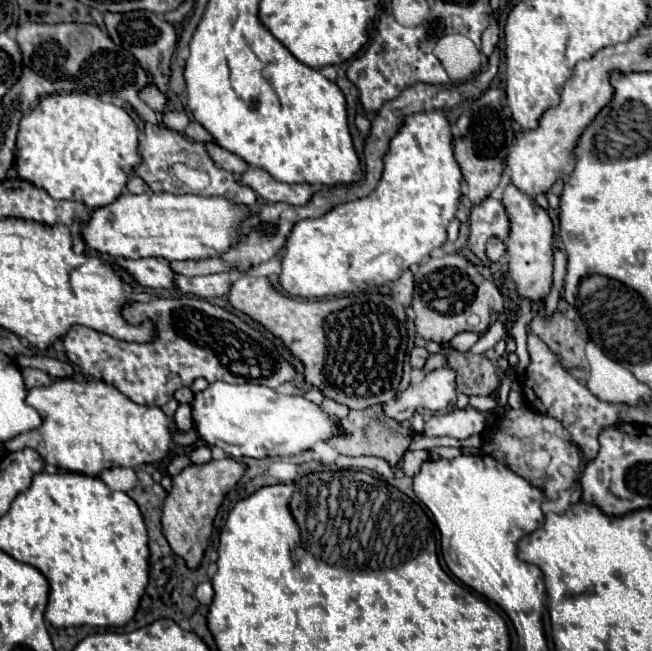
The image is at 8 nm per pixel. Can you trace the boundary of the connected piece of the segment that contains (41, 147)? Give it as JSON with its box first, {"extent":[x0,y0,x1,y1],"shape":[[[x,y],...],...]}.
{"extent":[14,94,142,210],"shape":[[[52,94],[40,100],[40,104],[24,116],[16,140],[14,168],[22,180],[28,180],[44,188],[54,200],[76,200],[96,210],[112,204],[126,188],[132,170],[142,162],[138,152],[138,126],[132,116],[114,104],[106,104],[92,94]]]}

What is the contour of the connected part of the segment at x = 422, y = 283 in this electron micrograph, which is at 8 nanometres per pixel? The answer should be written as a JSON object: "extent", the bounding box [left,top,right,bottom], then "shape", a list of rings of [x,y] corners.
{"extent":[414,254,504,342],"shape":[[[462,254],[432,256],[428,258],[428,262],[422,262],[414,272],[414,324],[424,340],[448,342],[460,332],[474,330],[474,326],[468,322],[472,314],[476,316],[476,332],[482,334],[490,326],[490,310],[494,310],[498,302],[504,306],[500,288],[494,282],[486,280]]]}

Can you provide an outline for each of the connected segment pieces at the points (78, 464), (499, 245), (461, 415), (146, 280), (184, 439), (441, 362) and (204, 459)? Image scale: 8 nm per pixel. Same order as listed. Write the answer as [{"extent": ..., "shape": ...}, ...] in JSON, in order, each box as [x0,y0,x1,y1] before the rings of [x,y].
[{"extent":[4,378,178,476],"shape":[[[70,378],[54,380],[46,388],[32,388],[28,392],[26,402],[38,410],[38,414],[42,416],[42,426],[6,442],[4,444],[6,450],[14,452],[20,448],[32,448],[44,458],[46,464],[54,464],[60,470],[80,472],[86,476],[100,476],[102,470],[108,470],[114,466],[136,468],[140,464],[160,462],[168,456],[172,434],[178,432],[174,420],[168,418],[160,408],[140,406],[132,402],[128,396],[124,396],[120,390],[116,390],[114,386],[104,384],[102,380],[86,380],[84,384]]]},{"extent":[486,238,506,262],"shape":[[[490,238],[488,244],[486,244],[486,256],[492,262],[498,262],[504,254],[506,254],[506,244],[502,240],[498,240],[498,238]]]},{"extent":[424,408,486,440],"shape":[[[474,408],[464,410],[452,410],[444,416],[430,416],[424,422],[424,436],[436,438],[436,436],[450,436],[458,440],[466,440],[474,434],[480,434],[486,428],[486,418],[482,412]]]},{"extent":[118,258,176,288],"shape":[[[144,258],[144,260],[118,260],[124,270],[128,270],[138,284],[146,288],[172,288],[176,272],[166,260]]]},{"extent":[174,428,198,446],"shape":[[[192,428],[190,432],[184,432],[184,434],[176,434],[174,436],[174,442],[176,444],[180,444],[180,446],[192,446],[192,444],[196,444],[198,442],[198,432]]]},{"extent":[424,354,448,372],"shape":[[[430,354],[424,370],[426,370],[426,372],[432,372],[432,370],[442,368],[442,366],[446,366],[446,364],[448,364],[448,356],[446,356],[446,354]]]},{"extent":[190,446,212,464],"shape":[[[198,446],[198,448],[194,448],[194,450],[190,452],[190,460],[192,460],[194,464],[208,464],[208,462],[212,460],[210,448],[208,448],[208,446]]]}]

